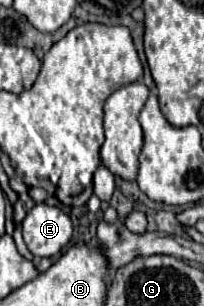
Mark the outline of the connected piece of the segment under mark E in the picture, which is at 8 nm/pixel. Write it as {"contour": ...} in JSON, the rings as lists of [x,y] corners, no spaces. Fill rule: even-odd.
{"contour":[[[36,204],[22,222],[24,242],[34,258],[58,254],[72,238],[72,220],[56,206]]]}

